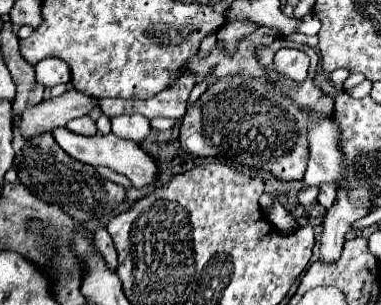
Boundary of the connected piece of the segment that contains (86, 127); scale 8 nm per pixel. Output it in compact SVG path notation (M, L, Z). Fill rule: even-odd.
M79 117L79 119L73 119L67 123L67 129L77 133L77 135L97 135L97 127L95 127L95 121L91 117Z

